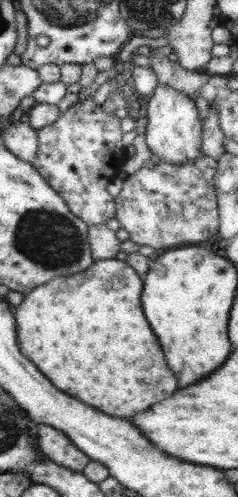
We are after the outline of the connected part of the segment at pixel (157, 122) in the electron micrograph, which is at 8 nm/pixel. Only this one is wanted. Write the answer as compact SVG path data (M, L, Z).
M157 84L148 102L146 144L149 150L167 164L193 162L204 154L202 151L202 121L196 102L167 85Z

